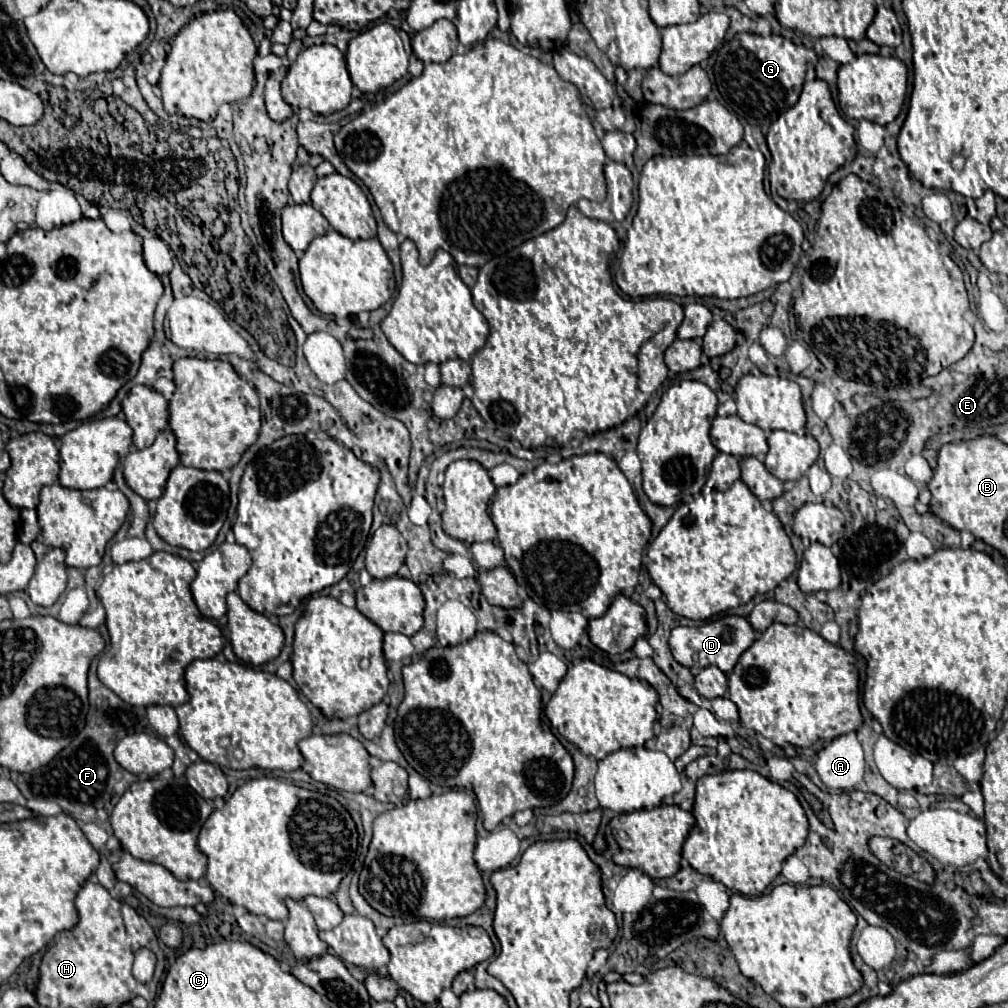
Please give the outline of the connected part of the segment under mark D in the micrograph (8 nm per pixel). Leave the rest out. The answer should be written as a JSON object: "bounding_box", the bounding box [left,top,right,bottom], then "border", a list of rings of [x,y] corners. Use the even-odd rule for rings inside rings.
{"bounding_box":[670,616,756,672],"border":[[[722,616],[700,626],[678,626],[670,634],[672,656],[686,668],[718,666],[722,672],[730,672],[738,662],[740,654],[748,650],[756,634],[744,616]]]}

